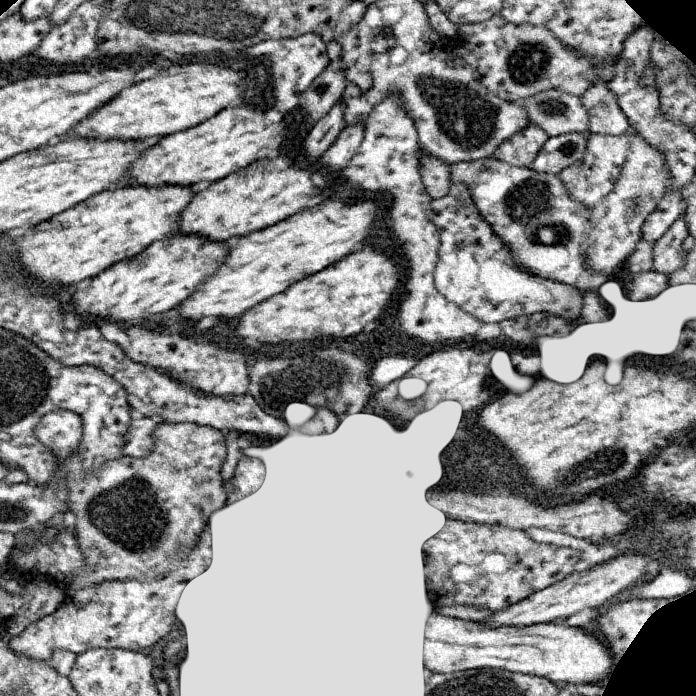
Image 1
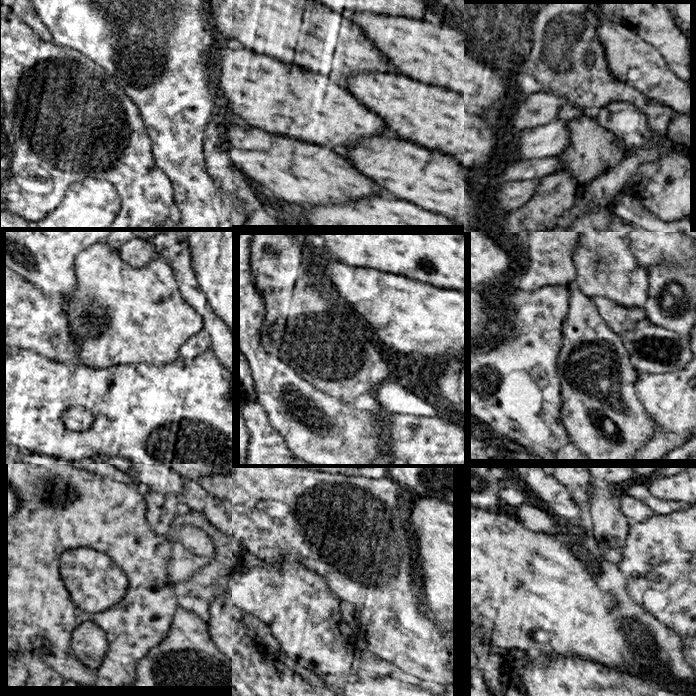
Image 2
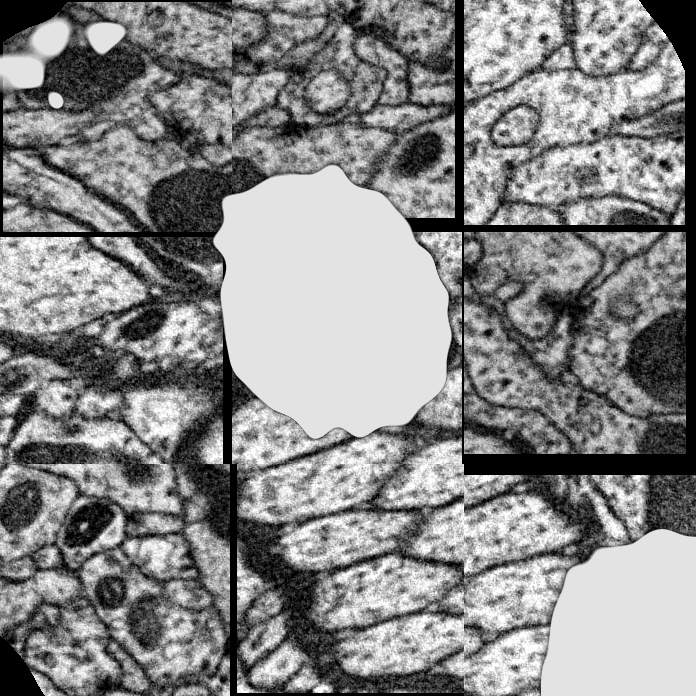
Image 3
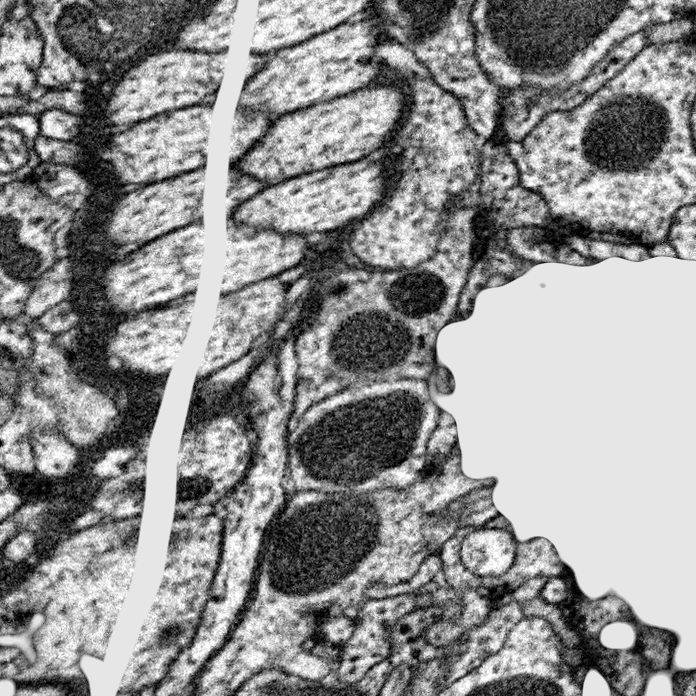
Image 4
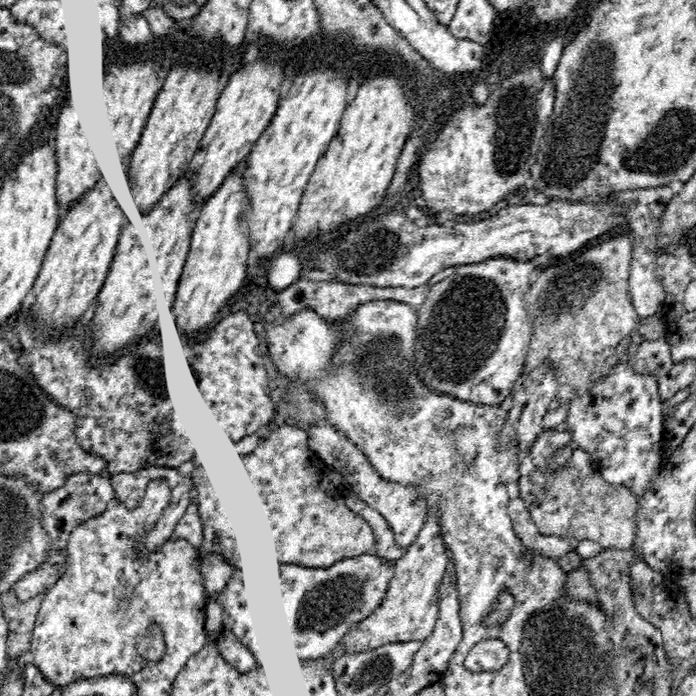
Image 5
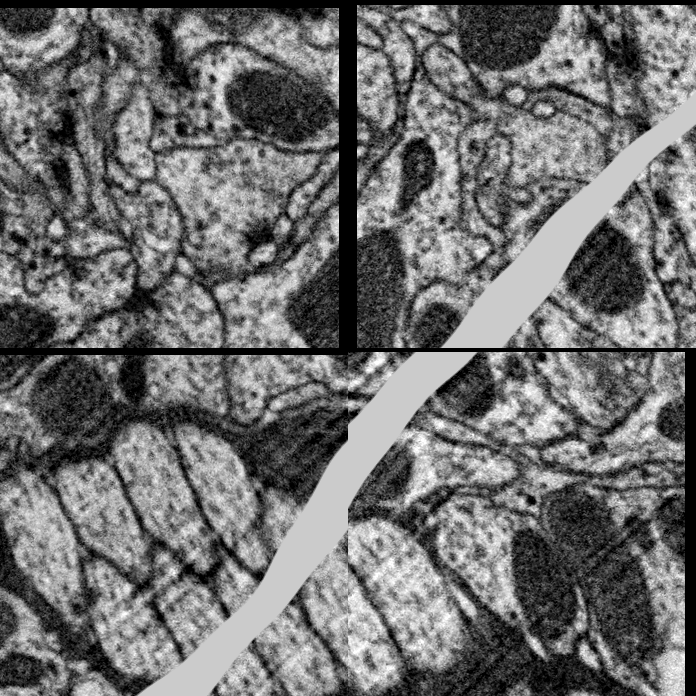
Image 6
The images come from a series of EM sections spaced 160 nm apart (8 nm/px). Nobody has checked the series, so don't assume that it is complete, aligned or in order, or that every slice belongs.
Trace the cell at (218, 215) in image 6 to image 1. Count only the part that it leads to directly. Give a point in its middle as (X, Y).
(135, 516)

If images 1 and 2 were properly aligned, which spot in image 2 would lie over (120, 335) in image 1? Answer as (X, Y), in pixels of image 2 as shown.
(192, 177)

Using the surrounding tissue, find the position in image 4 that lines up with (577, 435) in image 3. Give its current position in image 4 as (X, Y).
(490, 130)

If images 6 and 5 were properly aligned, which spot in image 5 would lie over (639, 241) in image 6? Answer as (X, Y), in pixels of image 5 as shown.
(649, 425)

